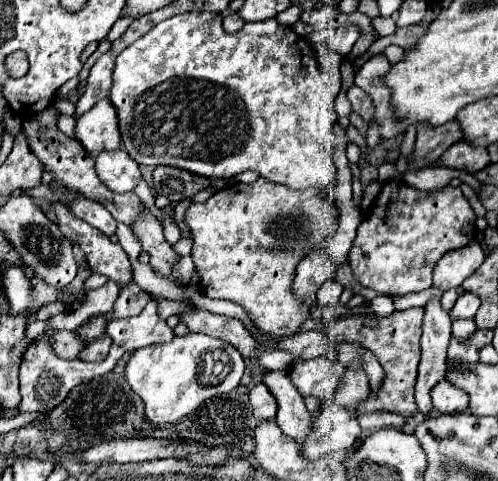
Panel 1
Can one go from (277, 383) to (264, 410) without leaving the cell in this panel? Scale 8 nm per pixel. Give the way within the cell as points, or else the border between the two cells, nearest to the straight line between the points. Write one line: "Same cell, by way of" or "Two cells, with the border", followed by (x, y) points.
Two cells, with the border (260, 379), (265, 383), (265, 386), (269, 388), (271, 394), (273, 394), (274, 396), (274, 399), (277, 401), (278, 412), (275, 419)

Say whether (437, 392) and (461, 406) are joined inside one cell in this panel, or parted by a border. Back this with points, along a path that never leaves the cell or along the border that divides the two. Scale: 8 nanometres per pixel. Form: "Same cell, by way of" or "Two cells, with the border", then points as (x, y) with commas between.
Same cell, by way of (454, 396)

